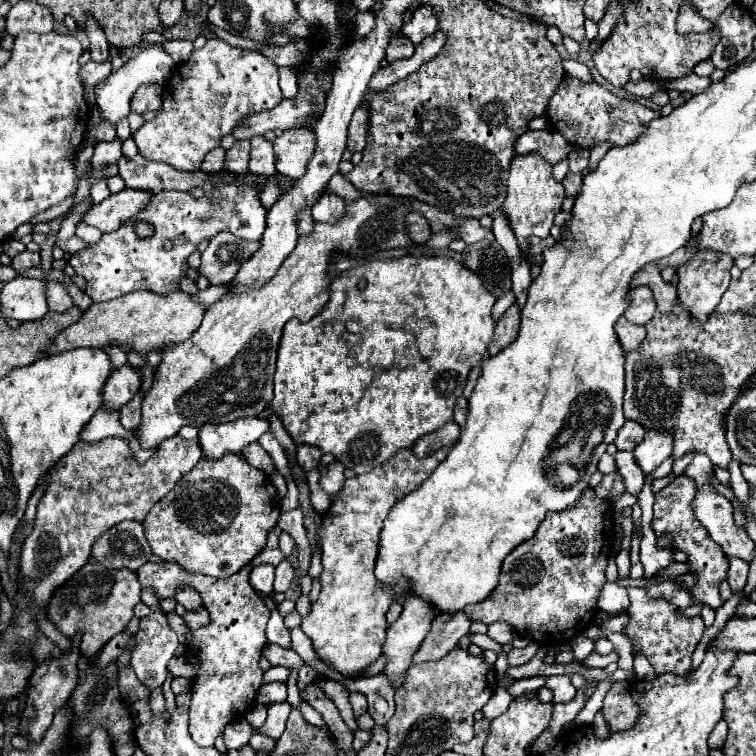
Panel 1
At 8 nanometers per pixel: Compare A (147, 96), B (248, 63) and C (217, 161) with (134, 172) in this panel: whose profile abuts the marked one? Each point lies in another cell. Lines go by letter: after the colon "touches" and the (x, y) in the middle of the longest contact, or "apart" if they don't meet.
A: apart
B: touches (167, 163)
C: touches (204, 171)

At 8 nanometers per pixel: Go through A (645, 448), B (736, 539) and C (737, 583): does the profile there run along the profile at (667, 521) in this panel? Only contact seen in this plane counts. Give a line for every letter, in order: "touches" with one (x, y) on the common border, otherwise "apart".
A: apart
B: touches (697, 519)
C: touches (727, 568)

